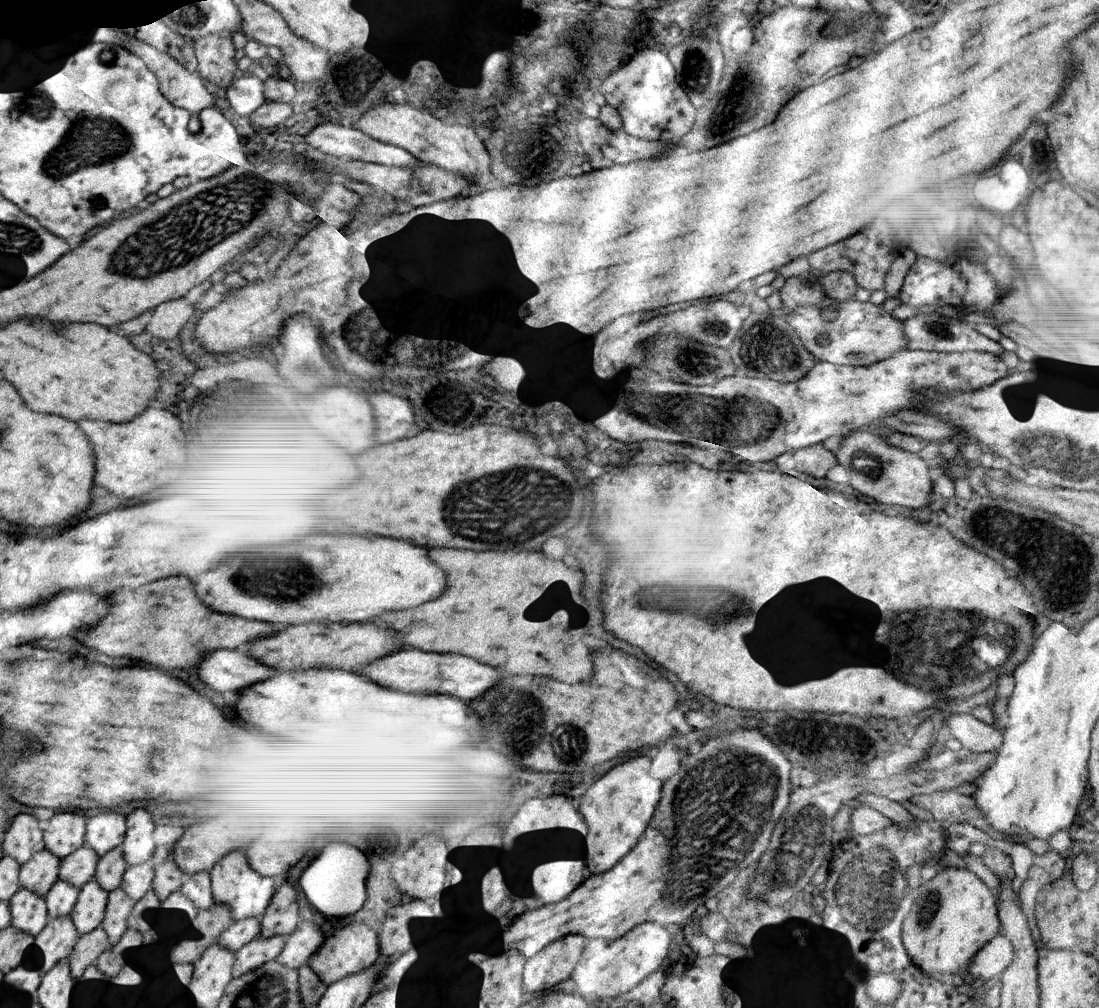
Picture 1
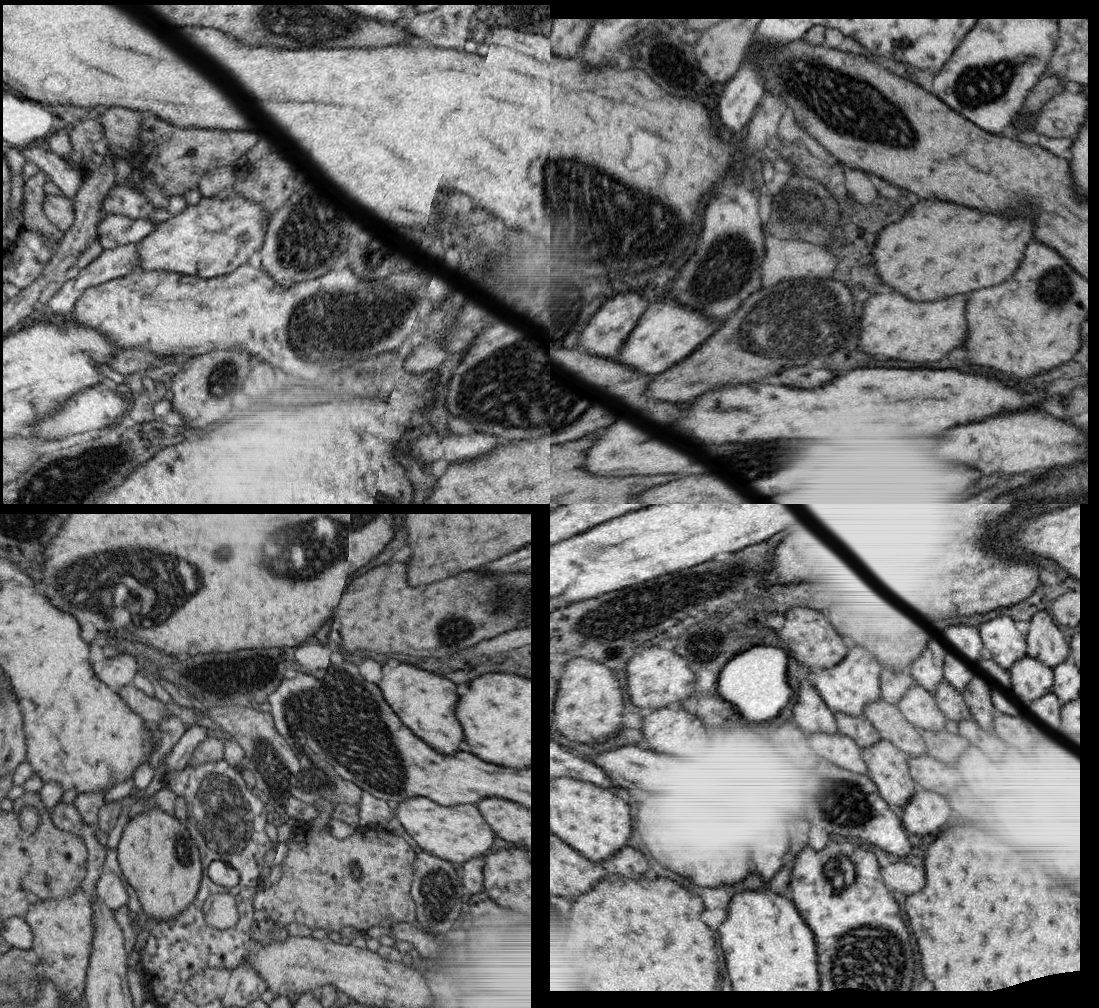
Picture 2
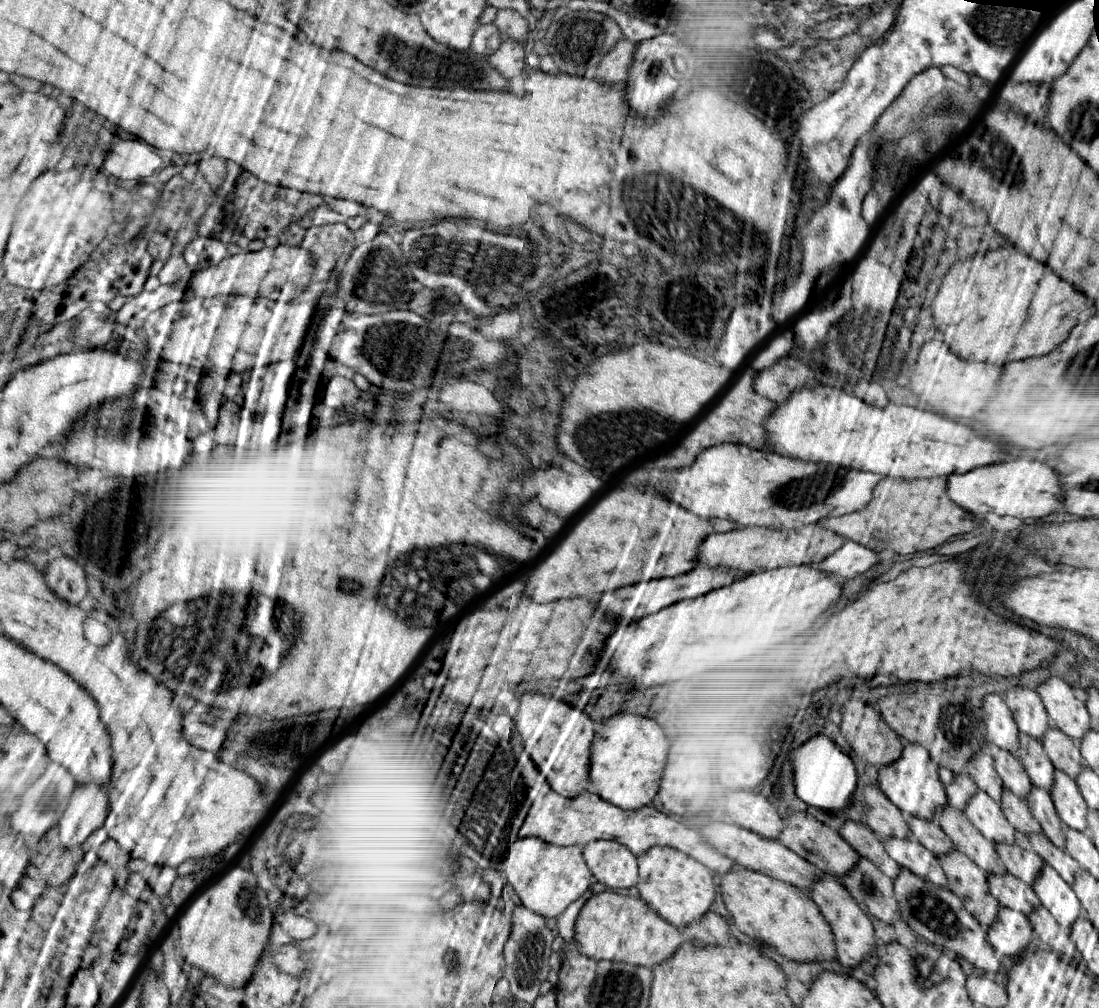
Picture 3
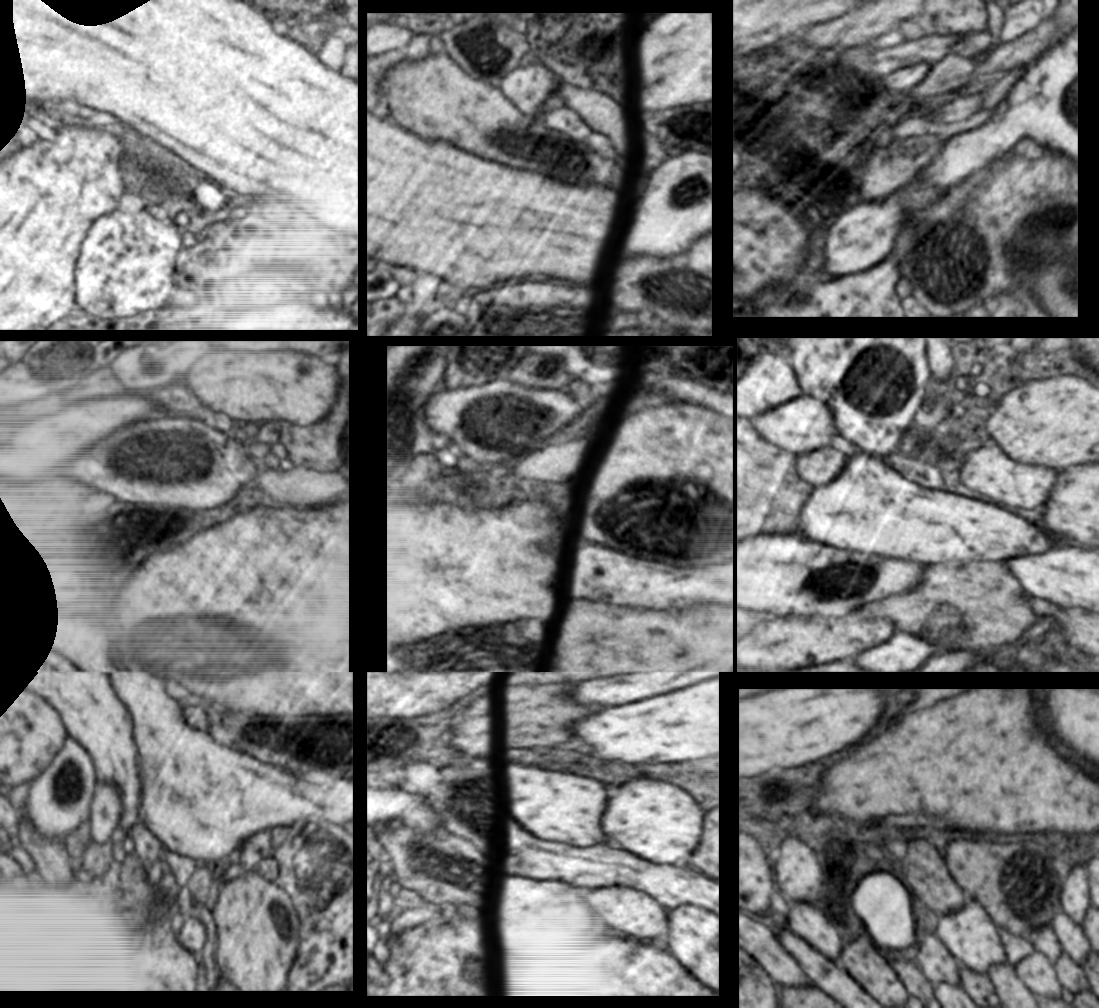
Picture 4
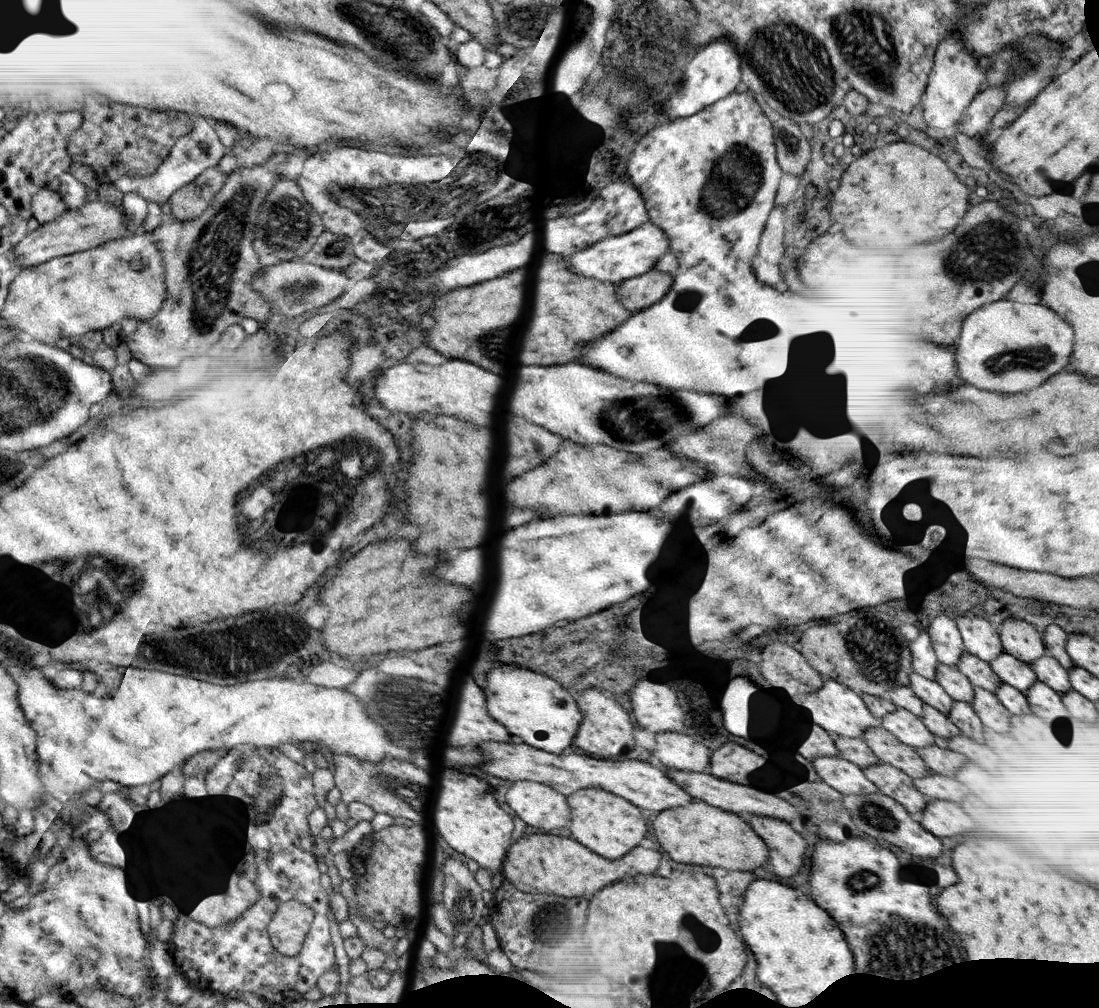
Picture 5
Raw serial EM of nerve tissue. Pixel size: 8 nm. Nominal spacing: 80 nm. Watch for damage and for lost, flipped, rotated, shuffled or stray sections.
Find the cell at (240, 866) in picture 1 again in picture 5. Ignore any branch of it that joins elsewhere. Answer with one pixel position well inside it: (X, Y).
(836, 710)

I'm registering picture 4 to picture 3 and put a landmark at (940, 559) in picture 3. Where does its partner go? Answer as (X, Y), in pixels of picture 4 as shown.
(1022, 653)

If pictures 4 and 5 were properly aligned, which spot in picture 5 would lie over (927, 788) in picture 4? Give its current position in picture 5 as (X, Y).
(772, 595)

